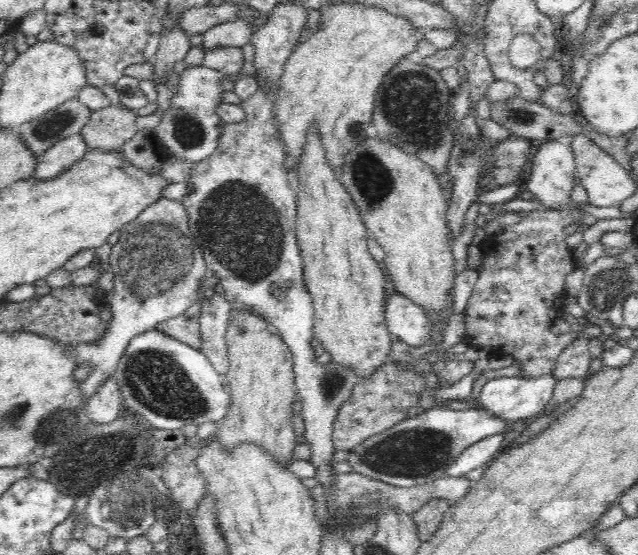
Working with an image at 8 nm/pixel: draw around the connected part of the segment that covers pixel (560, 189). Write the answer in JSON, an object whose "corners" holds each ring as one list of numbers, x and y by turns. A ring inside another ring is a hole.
{"corners":[[549,140,540,145,533,156,533,166,530,176,524,180,523,188,533,195,533,201,537,201,550,210,565,208,571,203,571,191,577,183,575,177,576,161,570,144,563,144,556,140]]}

